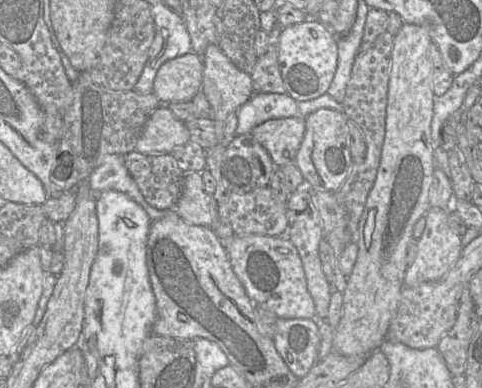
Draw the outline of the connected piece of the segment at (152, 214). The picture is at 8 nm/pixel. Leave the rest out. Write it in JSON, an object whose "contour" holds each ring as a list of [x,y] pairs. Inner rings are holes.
{"contour":[[[122,154],[107,156],[103,163],[93,170],[86,182],[96,194],[106,190],[116,190],[127,194],[145,209],[152,221],[160,219],[167,211],[156,209],[146,202],[126,168]]]}

